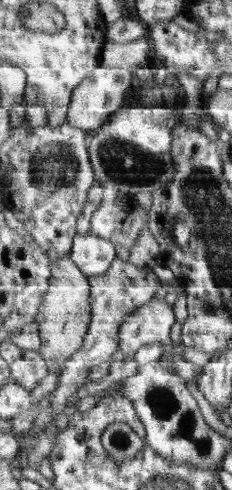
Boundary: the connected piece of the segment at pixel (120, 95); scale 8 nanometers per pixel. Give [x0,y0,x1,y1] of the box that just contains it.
[67,67,133,131]

